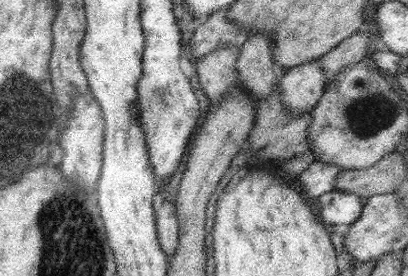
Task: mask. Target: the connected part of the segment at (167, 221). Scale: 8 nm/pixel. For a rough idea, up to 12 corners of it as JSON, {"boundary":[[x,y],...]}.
{"boundary":[[163,200],[154,212],[160,250],[169,258],[178,239],[174,204]]}

